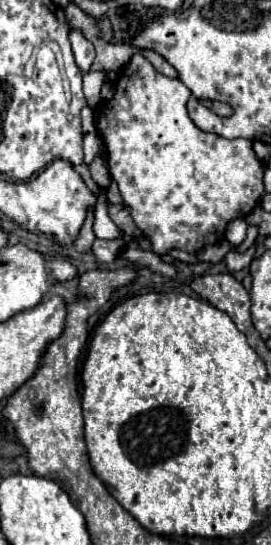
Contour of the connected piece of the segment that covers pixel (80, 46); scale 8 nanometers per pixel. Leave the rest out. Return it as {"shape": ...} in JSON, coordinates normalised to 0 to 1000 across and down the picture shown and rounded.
{"shape":[[[262,57],[262,83],[269,83],[269,97],[277,97],[277,116],[284,123],[299,127],[299,134],[321,134],[343,108],[351,108],[351,90],[343,90],[343,79],[321,75],[306,68],[299,57]]]}

